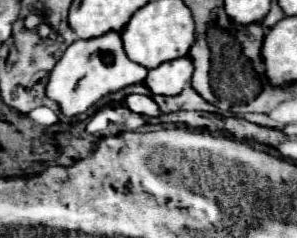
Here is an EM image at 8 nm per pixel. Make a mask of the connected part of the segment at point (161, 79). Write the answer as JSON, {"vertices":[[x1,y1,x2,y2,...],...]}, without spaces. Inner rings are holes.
{"vertices":[[180,57,178,61,168,61,158,69,150,69,144,83,154,95,178,95,190,83,192,71,192,61,188,57]]}

